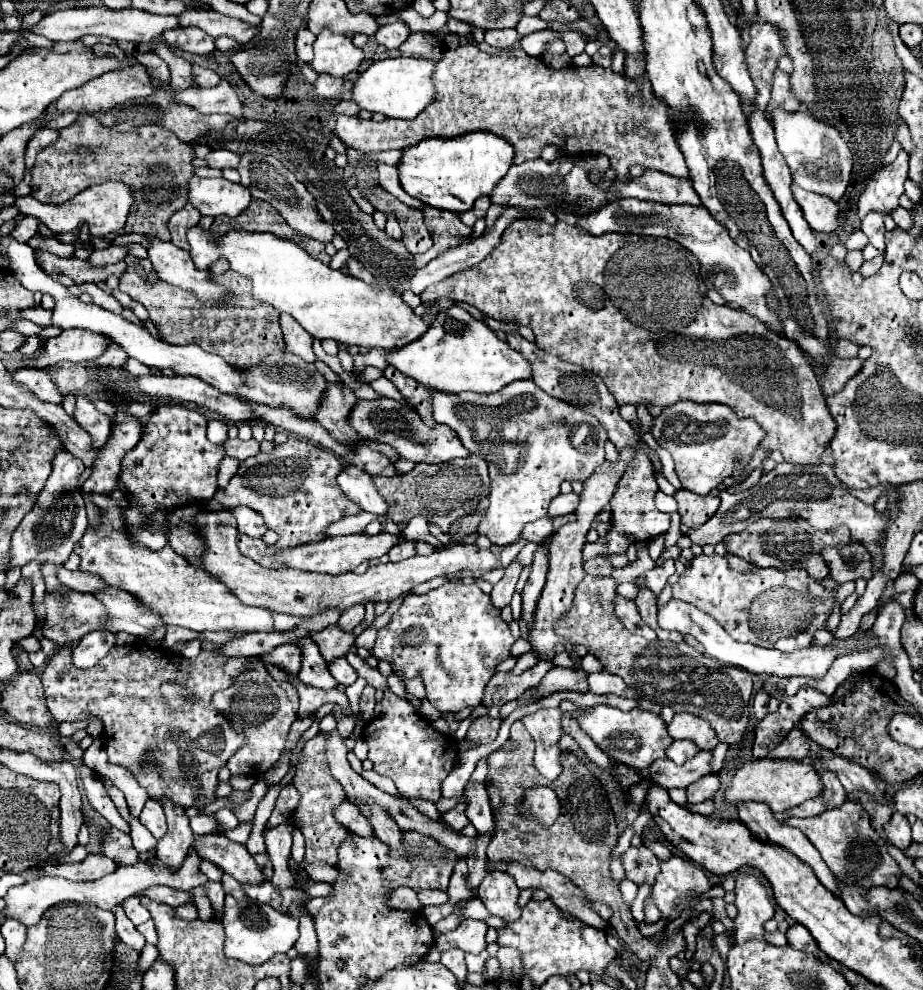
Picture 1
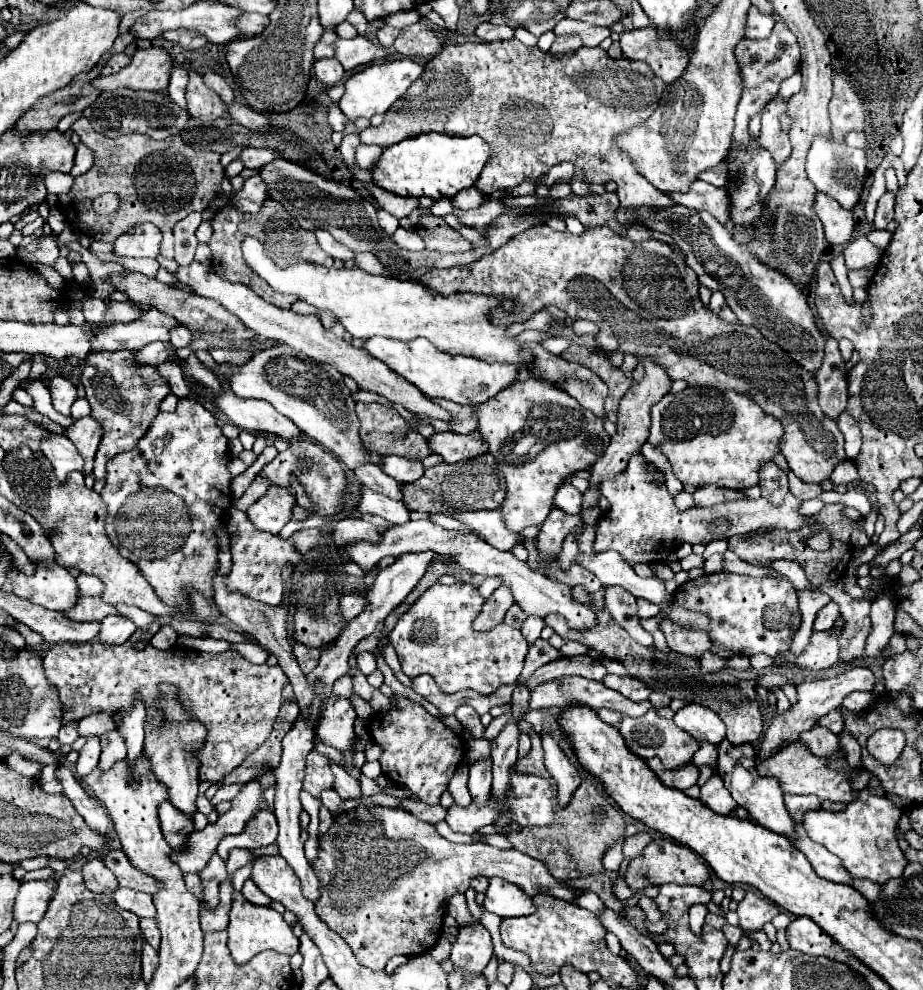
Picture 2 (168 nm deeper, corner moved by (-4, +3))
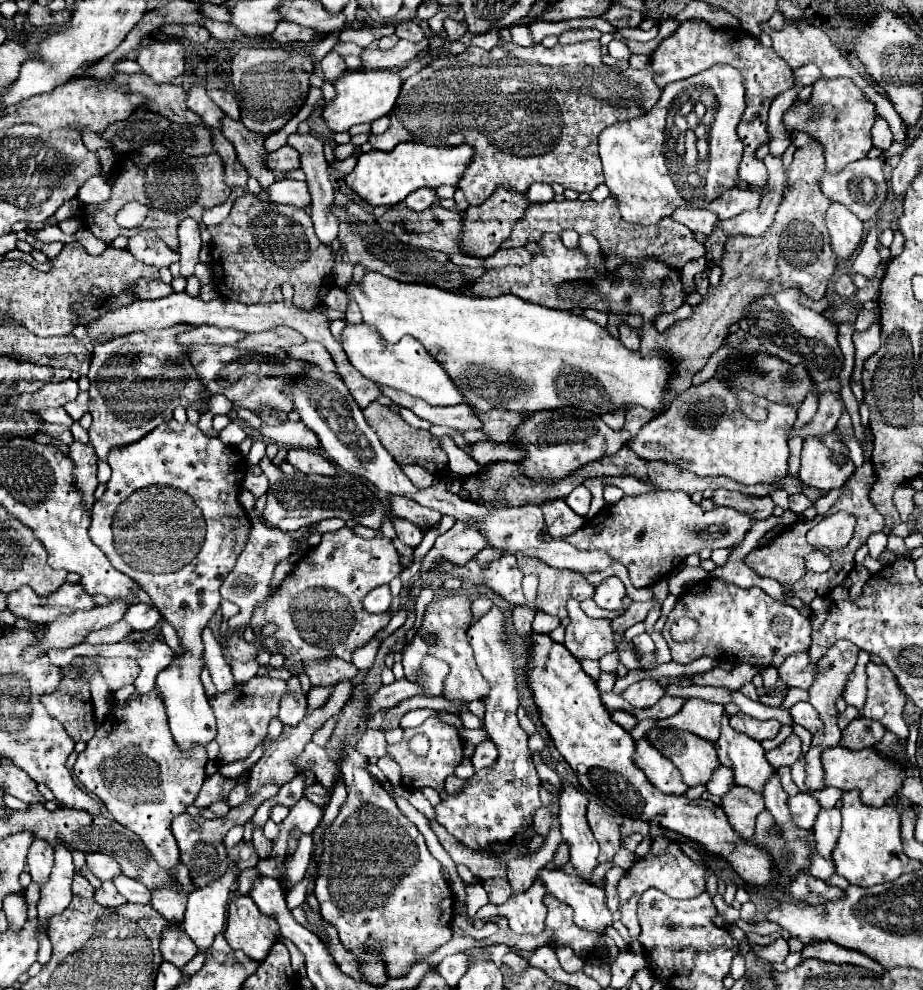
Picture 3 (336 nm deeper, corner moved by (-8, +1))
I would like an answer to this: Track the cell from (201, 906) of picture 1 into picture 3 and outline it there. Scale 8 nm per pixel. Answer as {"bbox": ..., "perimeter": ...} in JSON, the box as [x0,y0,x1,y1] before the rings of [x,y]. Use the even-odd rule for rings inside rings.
{"bbox":[224,826,244,848],"perimeter":[[[235,826],[230,829],[224,838],[224,845],[228,848],[232,848],[237,845],[238,842],[242,840],[242,832],[244,832],[243,826]]]}

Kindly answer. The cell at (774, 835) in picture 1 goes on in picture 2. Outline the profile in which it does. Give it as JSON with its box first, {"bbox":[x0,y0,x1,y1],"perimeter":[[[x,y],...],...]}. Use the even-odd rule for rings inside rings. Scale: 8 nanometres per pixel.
{"bbox":[718,738,794,836],"perimeter":[[[726,738],[718,744],[718,774],[722,776],[726,788],[730,790],[730,794],[736,798],[736,802],[740,806],[744,806],[750,812],[750,818],[758,824],[762,824],[764,828],[776,832],[776,834],[784,834],[784,836],[794,836],[794,820],[790,818],[784,800],[782,800],[782,788],[778,784],[776,778],[764,778],[758,774],[756,770],[756,752],[752,744],[742,744],[742,746],[734,746],[730,744]]]}

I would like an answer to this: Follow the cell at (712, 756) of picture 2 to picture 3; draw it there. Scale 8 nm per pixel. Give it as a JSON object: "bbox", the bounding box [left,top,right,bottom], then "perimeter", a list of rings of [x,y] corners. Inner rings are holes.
{"bbox":[706,764,734,796],"perimeter":[[[722,764],[718,768],[714,768],[714,776],[710,778],[710,784],[706,784],[708,792],[716,794],[716,796],[724,796],[732,786],[734,786],[734,774],[730,772],[730,768],[726,768]]]}

